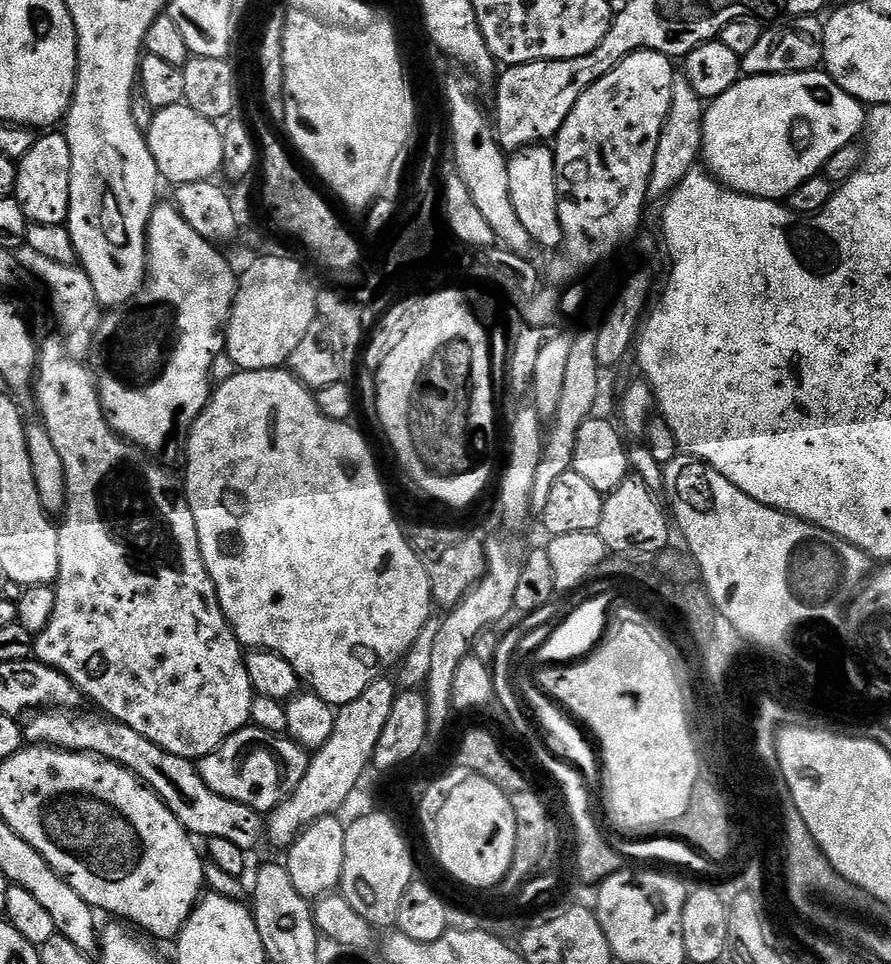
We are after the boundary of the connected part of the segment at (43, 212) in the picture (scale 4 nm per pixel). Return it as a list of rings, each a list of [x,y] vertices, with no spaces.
[[[52,130],[34,142],[30,154],[18,162],[14,199],[22,206],[26,218],[33,224],[67,225],[70,214],[70,142],[63,131]]]

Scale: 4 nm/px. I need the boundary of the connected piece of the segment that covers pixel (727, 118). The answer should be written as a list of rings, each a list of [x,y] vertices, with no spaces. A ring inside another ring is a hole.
[[[817,70],[814,72],[795,72],[794,74],[782,74],[781,76],[744,76],[726,94],[722,94],[718,99],[711,101],[704,110],[704,129],[702,138],[702,160],[706,165],[707,171],[715,179],[719,180],[725,188],[734,192],[743,192],[745,196],[760,196],[764,200],[783,201],[792,195],[802,182],[806,182],[811,176],[823,173],[826,162],[842,150],[842,146],[853,143],[857,139],[856,135],[863,133],[866,128],[866,108],[859,100],[855,100],[850,94],[846,94],[830,77],[827,71]]]

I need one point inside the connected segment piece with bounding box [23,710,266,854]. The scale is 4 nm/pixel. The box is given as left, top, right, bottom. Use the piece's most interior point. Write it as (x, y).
(176, 781)

